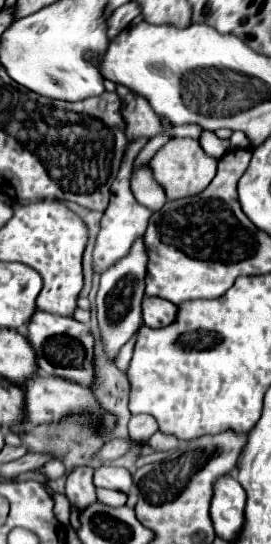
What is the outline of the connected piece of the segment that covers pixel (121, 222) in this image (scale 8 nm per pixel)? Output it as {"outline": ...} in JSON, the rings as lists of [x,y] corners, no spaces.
{"outline":[[[135,138],[129,142],[127,146],[127,152],[123,156],[123,162],[121,162],[121,170],[111,186],[111,204],[107,208],[107,212],[103,214],[103,220],[101,220],[101,232],[97,236],[97,244],[95,244],[95,252],[93,252],[93,266],[95,266],[95,272],[103,272],[107,270],[107,266],[111,266],[113,262],[117,262],[123,254],[127,254],[127,250],[131,248],[133,240],[143,236],[145,230],[147,230],[147,222],[151,218],[151,210],[147,210],[145,206],[141,206],[135,196],[131,194],[131,188],[129,188],[129,178],[131,178],[131,172],[133,172],[133,162],[137,158],[137,154],[143,150],[143,146],[147,144],[149,138]]]}

